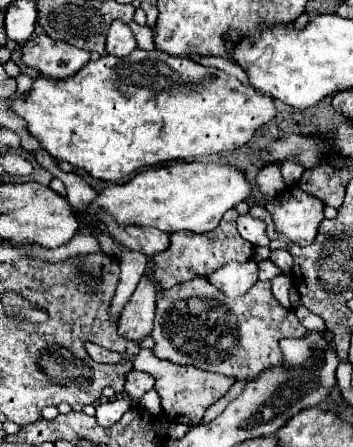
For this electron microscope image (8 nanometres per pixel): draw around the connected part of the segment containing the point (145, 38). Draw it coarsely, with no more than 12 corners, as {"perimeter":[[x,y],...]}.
{"perimeter":[[131,21],[137,45],[141,49],[155,49],[153,31]]}

